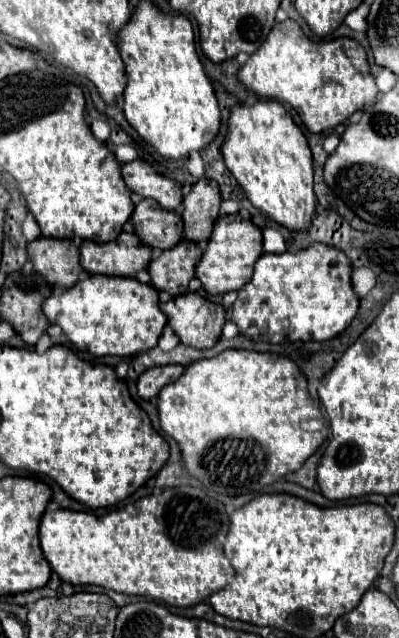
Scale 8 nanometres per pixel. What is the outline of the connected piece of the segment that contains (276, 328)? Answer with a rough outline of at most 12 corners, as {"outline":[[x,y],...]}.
{"outline":[[266,253],[232,321],[252,341],[328,341],[358,311],[348,257]]}

